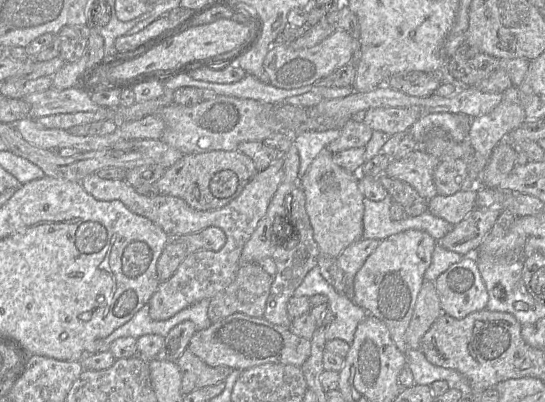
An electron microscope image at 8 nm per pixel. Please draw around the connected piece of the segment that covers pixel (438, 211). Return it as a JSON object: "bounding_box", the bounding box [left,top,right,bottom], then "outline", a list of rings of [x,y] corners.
{"bounding_box":[428,185,477,225],"outline":[[[477,185],[449,196],[436,195],[428,201],[428,211],[435,217],[456,225],[476,208],[476,195]]]}

